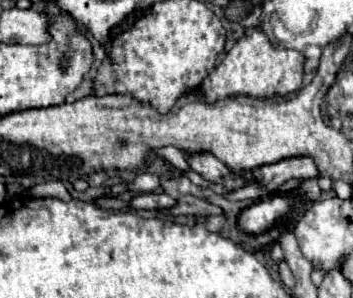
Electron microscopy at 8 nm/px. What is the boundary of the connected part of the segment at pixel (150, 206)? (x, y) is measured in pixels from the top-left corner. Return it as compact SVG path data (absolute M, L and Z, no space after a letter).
M141 193L129 199L131 209L147 209L147 211L157 211L163 207L175 205L175 199L171 199L165 193Z

